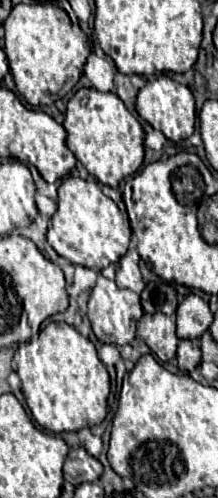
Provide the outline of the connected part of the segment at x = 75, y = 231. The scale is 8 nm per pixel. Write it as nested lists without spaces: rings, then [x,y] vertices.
[[[69,176],[59,186],[57,212],[51,218],[46,239],[58,255],[69,260],[71,264],[81,264],[85,268],[101,272],[109,264],[119,262],[119,258],[129,248],[131,235],[135,241],[132,224],[131,232],[125,228],[124,219],[117,204],[109,196],[103,194],[97,182]]]

